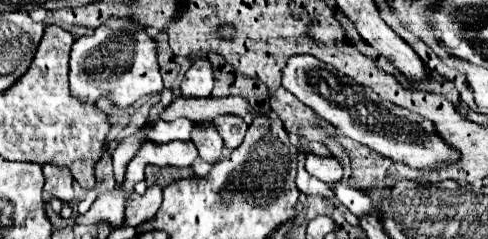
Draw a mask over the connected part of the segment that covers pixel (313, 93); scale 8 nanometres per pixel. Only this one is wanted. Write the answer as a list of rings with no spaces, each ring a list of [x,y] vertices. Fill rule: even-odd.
[[[306,55],[292,57],[284,69],[282,85],[292,95],[296,95],[304,105],[314,109],[320,117],[324,117],[328,123],[340,129],[346,137],[374,149],[376,153],[388,159],[406,163],[414,169],[444,167],[452,161],[458,161],[454,149],[438,141],[438,135],[430,121],[422,117],[414,117],[410,111],[398,109],[396,105],[382,101],[374,91],[332,71],[328,65],[322,65],[318,59],[314,59],[314,65],[310,65],[310,57]]]

